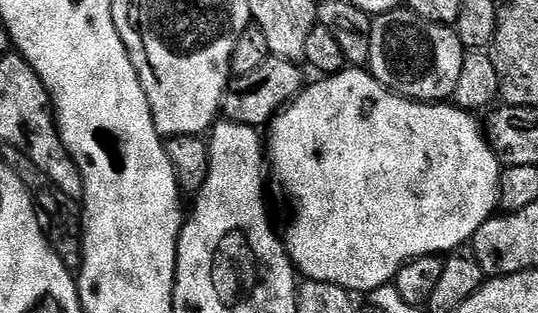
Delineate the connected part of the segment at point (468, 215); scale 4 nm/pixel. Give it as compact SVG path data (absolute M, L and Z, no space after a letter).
M345 68L338 71L331 76L324 76L319 79L321 82L305 85L304 89L272 119L270 123L270 131L272 130L272 139L269 137L266 142L267 149L270 151L270 170L278 181L284 185L284 190L288 193L288 198L292 201L292 206L296 209L296 215L292 218L292 227L288 230L288 238L286 234L286 249L288 256L292 260L293 266L305 279L314 282L329 282L330 284L338 284L342 289L349 292L357 292L356 290L365 290L365 292L371 292L383 286L389 285L395 279L396 273L402 269L402 267L408 263L412 258L421 258L427 254L435 254L437 256L447 255L449 252L456 252L461 249L463 244L471 243L474 235L478 232L478 228L482 228L482 224L488 218L493 217L494 211L498 206L498 199L500 197L500 171L502 169L501 162L496 158L495 152L490 147L485 131L475 122L473 115L469 111L457 108L452 104L429 104L426 102L413 102L411 98L402 98L399 94L394 94L392 91L387 90L376 77L370 73L367 69L361 68L361 70L351 70L351 68Z

